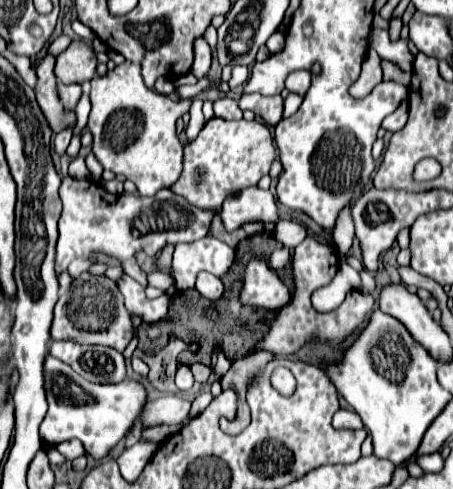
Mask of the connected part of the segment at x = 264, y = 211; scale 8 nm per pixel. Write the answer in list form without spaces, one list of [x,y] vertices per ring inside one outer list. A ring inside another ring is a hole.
[[[247,188],[241,196],[229,196],[221,208],[221,218],[227,232],[241,228],[247,222],[279,222],[277,200],[271,190]]]

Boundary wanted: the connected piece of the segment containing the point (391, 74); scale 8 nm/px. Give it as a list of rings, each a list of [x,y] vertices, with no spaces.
[[[381,60],[381,70],[383,70],[383,80],[385,80],[385,82],[397,82],[397,84],[403,84],[405,88],[407,88],[409,82],[411,82],[411,72],[401,70],[395,62]]]

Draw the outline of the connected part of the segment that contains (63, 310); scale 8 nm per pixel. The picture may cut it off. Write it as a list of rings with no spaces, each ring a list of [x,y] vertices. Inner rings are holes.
[[[83,272],[71,282],[69,298],[65,294],[59,296],[55,304],[55,318],[51,328],[53,340],[73,340],[81,344],[101,344],[123,352],[135,334],[133,320],[123,304],[123,296],[117,288],[117,282],[107,278],[105,274],[93,276],[91,272]],[[75,296],[79,296],[79,304],[75,304]]]

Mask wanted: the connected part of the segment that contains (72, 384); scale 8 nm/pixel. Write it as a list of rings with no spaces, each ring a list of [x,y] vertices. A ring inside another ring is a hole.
[[[53,356],[45,360],[45,390],[49,410],[41,422],[43,442],[59,444],[77,438],[95,460],[103,460],[119,440],[127,438],[131,428],[141,422],[147,404],[147,390],[141,382],[123,380],[119,384],[93,384]]]

